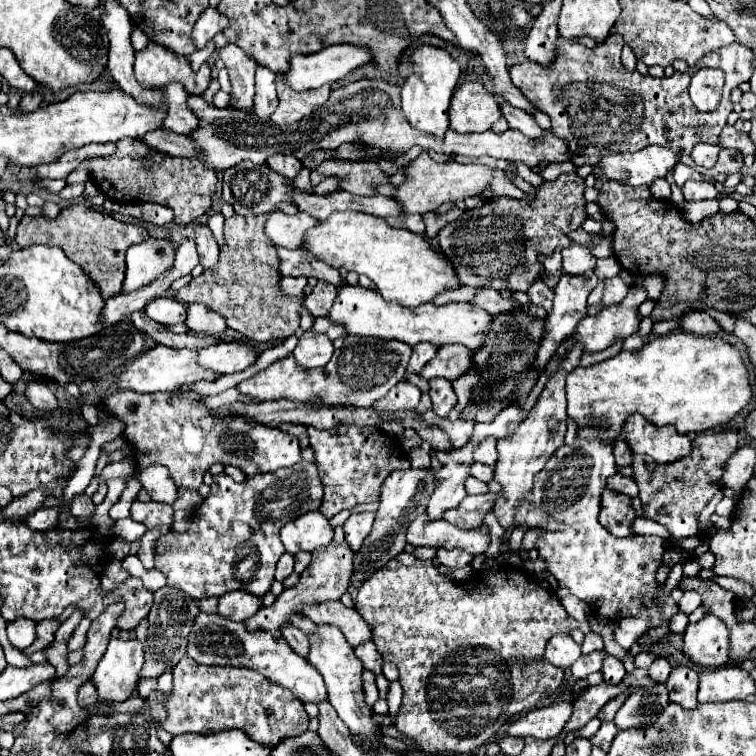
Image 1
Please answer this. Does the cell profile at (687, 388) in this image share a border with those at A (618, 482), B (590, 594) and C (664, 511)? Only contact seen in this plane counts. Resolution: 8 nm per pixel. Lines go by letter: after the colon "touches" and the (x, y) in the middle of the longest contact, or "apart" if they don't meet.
A: apart
B: touches (595, 439)
C: touches (705, 431)

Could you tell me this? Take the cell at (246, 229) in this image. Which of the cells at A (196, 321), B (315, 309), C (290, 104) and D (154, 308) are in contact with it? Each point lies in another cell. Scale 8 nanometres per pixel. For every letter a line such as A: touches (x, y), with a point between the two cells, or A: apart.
A: touches (212, 310)
B: touches (302, 304)
C: apart
D: touches (179, 300)

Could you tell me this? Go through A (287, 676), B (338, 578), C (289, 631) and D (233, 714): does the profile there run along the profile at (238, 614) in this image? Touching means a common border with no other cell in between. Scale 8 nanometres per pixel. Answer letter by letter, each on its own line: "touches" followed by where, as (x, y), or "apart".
A: touches (229, 619)
B: touches (252, 615)
C: apart
D: apart

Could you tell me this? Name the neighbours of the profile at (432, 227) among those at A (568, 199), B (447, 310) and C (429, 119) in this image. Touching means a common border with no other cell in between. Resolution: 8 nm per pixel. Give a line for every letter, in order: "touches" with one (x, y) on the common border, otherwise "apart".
A: touches (449, 223)
B: apart
C: apart

